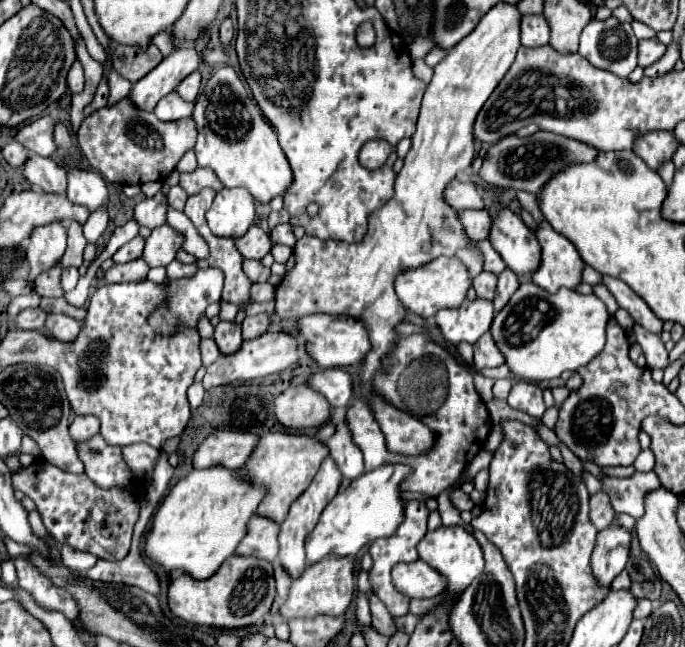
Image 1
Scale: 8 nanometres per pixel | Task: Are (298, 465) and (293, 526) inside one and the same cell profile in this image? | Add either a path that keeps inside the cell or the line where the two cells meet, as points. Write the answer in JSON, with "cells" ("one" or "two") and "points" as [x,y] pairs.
{"cells":"two","points":[[279,524],[282,524],[283,520],[286,519],[292,503],[310,486],[316,473],[320,470],[324,459],[329,456]]}

